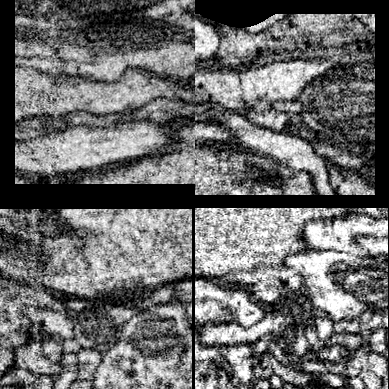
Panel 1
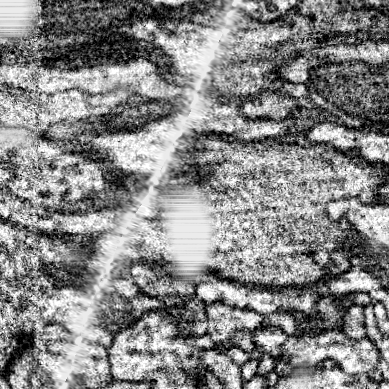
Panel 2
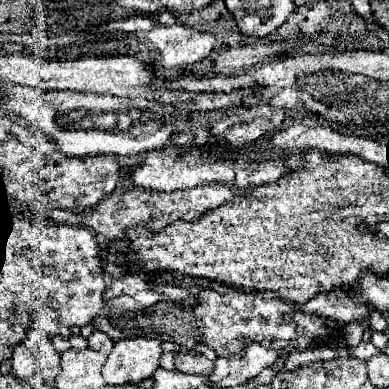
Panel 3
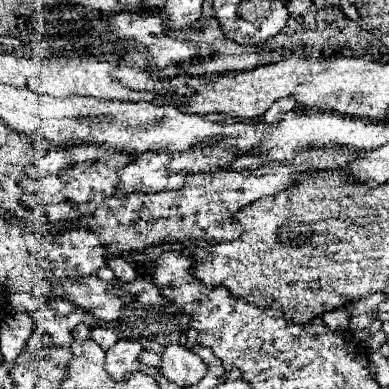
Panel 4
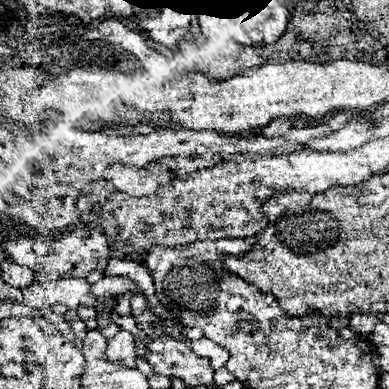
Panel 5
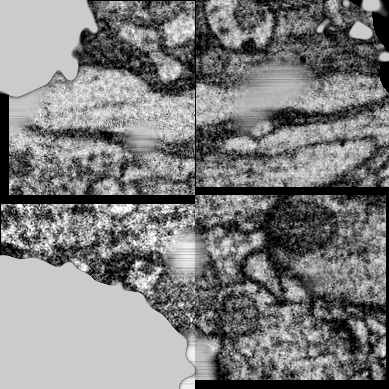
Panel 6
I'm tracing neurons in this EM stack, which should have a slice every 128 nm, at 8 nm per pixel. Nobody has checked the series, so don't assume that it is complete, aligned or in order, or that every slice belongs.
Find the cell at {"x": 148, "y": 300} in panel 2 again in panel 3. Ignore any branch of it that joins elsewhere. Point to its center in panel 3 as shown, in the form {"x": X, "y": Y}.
{"x": 124, "y": 317}

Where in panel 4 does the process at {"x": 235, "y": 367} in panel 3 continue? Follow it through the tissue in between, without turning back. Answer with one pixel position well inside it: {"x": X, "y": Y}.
{"x": 215, "y": 374}

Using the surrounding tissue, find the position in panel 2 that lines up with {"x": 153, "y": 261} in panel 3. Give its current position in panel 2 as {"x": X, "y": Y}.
{"x": 155, "y": 255}

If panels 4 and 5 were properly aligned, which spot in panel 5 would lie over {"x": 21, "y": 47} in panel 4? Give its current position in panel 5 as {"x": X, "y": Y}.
{"x": 14, "y": 52}

